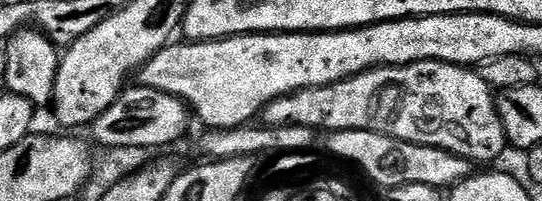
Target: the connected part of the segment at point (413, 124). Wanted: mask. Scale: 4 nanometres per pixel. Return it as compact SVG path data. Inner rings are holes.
M439 60L370 68L358 76L350 76L323 88L309 88L303 92L293 92L290 96L281 96L262 109L260 120L268 128L295 124L315 130L323 128L323 133L326 134L340 130L372 130L376 134L384 134L404 142L446 150L471 162L494 160L508 148L506 131L498 117L495 93L482 76L469 67L445 64Z

